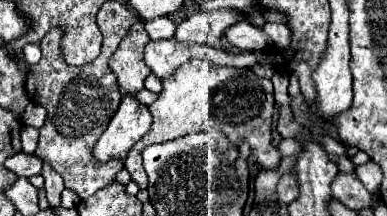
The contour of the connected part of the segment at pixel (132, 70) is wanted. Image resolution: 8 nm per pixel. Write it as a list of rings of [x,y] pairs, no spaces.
[[[136,21],[122,39],[118,51],[110,57],[110,67],[118,75],[118,85],[124,93],[138,93],[144,89],[144,79],[152,73],[144,63],[144,47],[150,37],[142,21]]]

